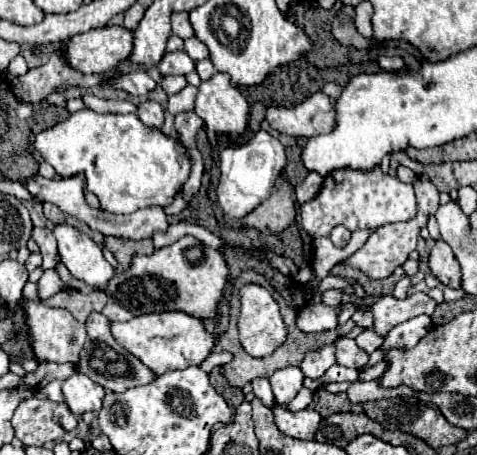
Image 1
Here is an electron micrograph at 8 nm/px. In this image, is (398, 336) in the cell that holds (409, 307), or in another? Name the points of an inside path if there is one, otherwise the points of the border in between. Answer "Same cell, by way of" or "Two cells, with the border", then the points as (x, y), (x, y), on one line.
Two cells, with the border (385, 336), (395, 325), (403, 323), (407, 319), (413, 319), (417, 315), (431, 316)

